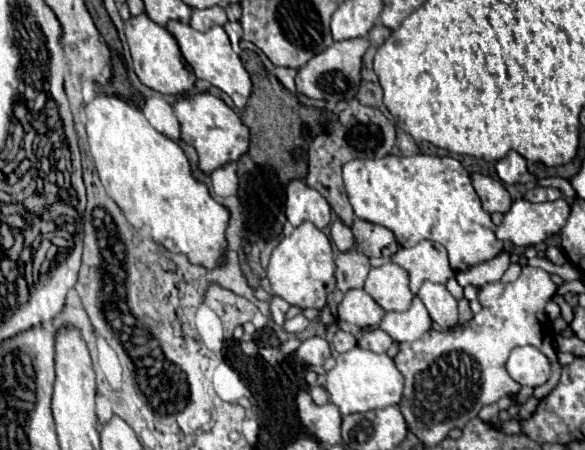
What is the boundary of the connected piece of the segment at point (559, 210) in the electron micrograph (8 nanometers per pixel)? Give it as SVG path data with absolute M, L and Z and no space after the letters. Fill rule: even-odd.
M565 198L541 204L515 200L497 228L497 238L503 242L513 242L515 246L533 246L557 234L567 218L569 204Z

